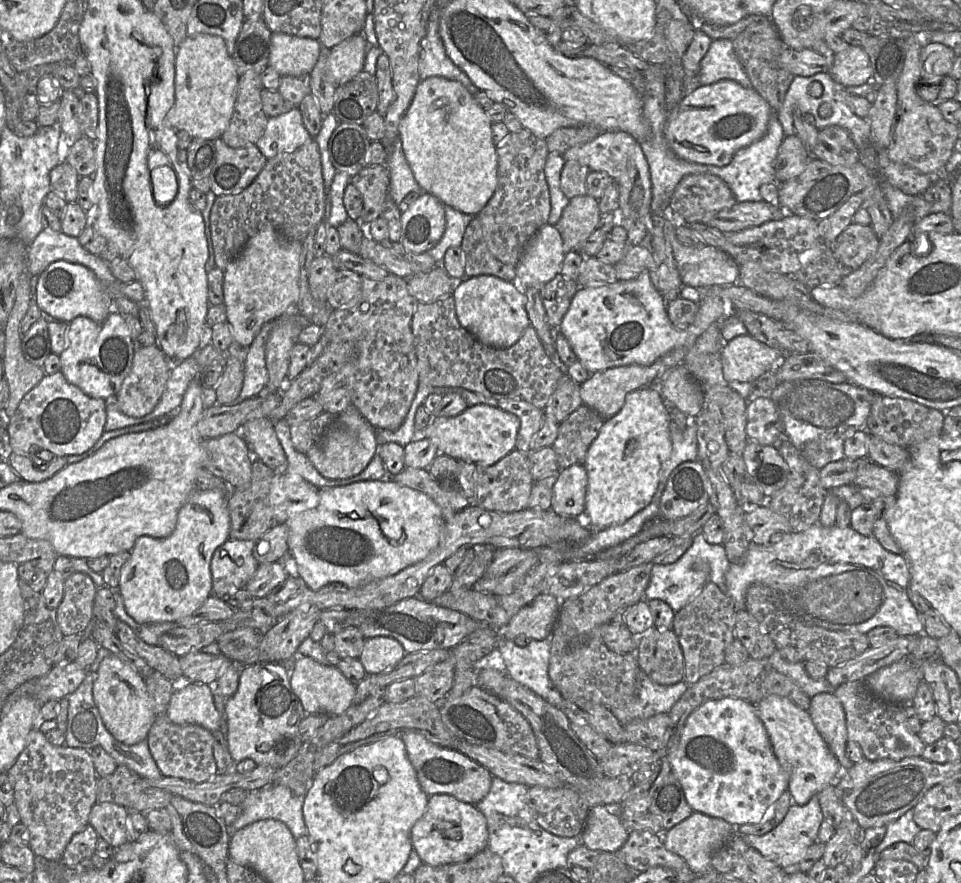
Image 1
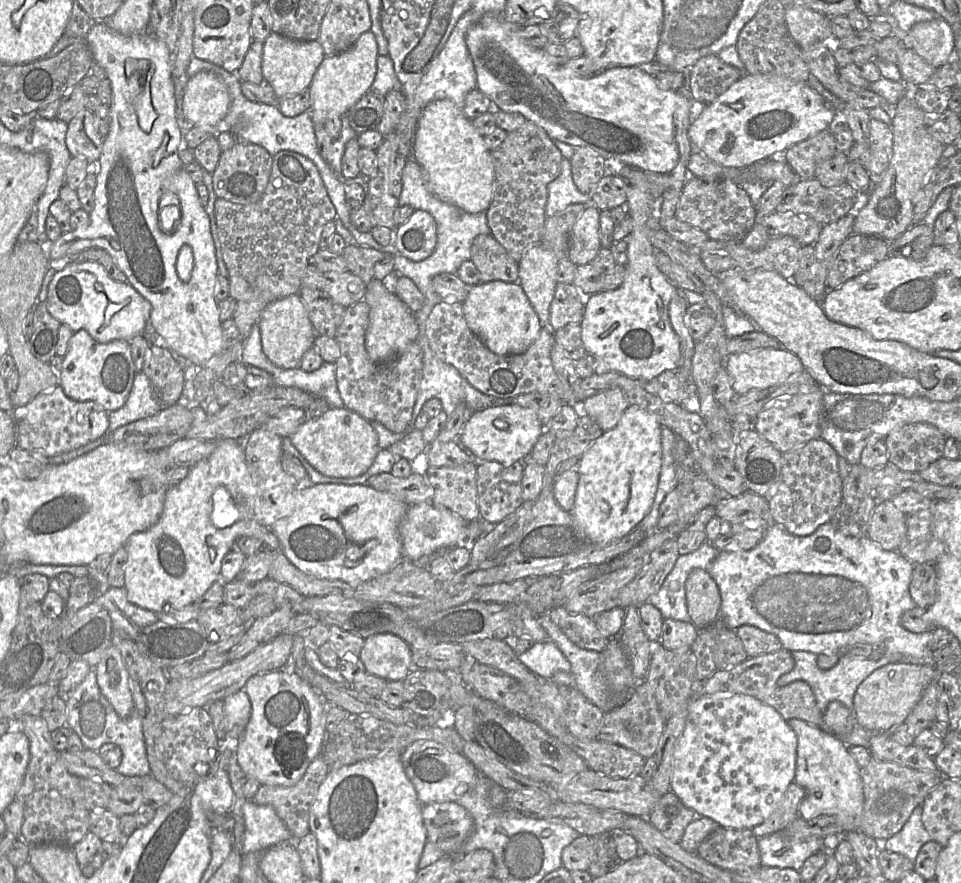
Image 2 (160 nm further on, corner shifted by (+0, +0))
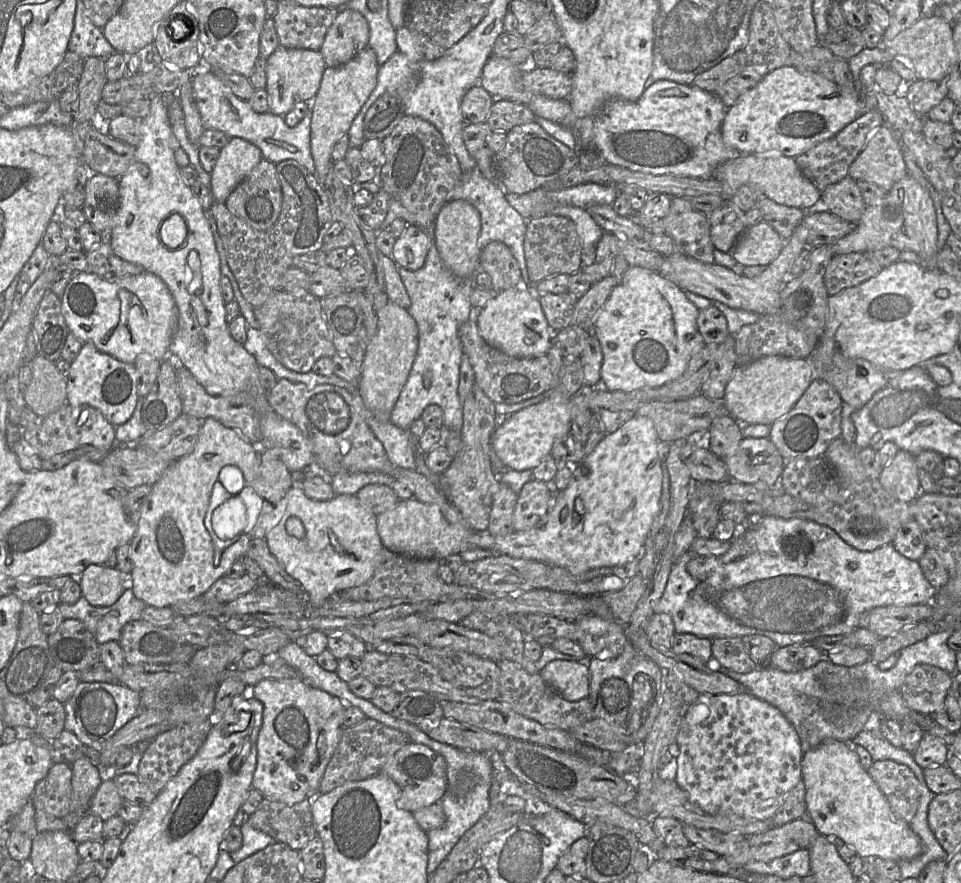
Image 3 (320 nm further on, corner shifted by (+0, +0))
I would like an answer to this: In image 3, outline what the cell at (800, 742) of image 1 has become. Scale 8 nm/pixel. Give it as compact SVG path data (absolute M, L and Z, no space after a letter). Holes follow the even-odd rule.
M827 739L803 753L801 766L802 781L806 788L806 815L819 834L841 839L863 859L877 857L902 861L914 859L922 854L921 839L913 832L909 823L895 816L884 794L861 766L850 743Z

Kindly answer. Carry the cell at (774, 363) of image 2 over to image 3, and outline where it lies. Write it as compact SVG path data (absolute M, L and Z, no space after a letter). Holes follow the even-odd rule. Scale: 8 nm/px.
M775 355L736 366L724 393L728 416L738 423L771 425L791 410L812 380L813 372L806 359Z

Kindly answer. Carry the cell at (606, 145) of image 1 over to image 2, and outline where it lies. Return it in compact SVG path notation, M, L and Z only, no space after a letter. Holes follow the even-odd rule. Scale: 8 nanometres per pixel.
M629 182L626 183L627 215L632 219L633 229L624 238L628 245L625 278L617 289L600 291L588 297L584 315L580 322L581 337L587 354L594 358L594 374L602 375L608 372L618 372L633 379L651 381L662 372L677 369L679 366L681 358L680 341L669 318L669 303L678 290L658 269L654 247L648 238L648 230L662 229L657 222L657 199L638 186Z

